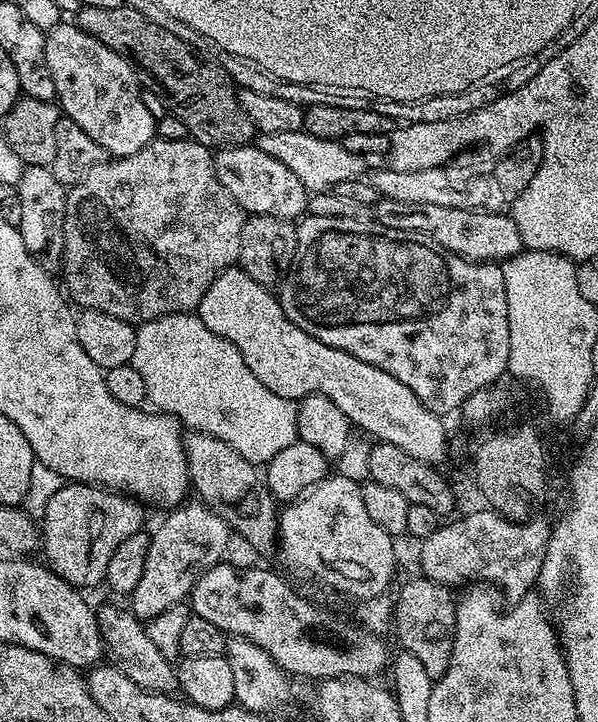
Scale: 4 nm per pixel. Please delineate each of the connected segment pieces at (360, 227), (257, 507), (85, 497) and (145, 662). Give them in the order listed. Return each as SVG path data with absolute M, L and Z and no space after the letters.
M305 215L296 224L296 262L291 272L279 285L278 299L286 318L290 318L294 326L306 330L306 334L318 338L318 342L326 342L326 346L346 350L346 354L354 354L354 358L362 358L362 362L370 362L370 366L378 366L386 370L386 374L394 374L398 382L403 382L404 385L410 386L410 390L414 390L418 402L422 402L426 410L436 413L441 418L447 417L447 412L452 412L455 408L456 411L463 409L466 398L470 398L470 394L483 388L493 387L499 381L496 379L508 372L510 318L506 306L506 282L503 267L496 262L463 260L462 257L438 246L438 242L417 232L390 230L373 221L356 222L351 218Z
M189 431L184 436L184 449L186 450L186 462L188 463L188 479L199 499L212 509L218 518L222 518L233 533L236 532L256 552L268 552L275 549L278 544L278 501L273 496L264 482L261 469L251 464L234 446L226 446L222 438L214 438L205 432Z
M65 482L58 494L50 498L42 517L42 553L44 552L43 559L47 567L81 590L103 585L106 581L106 566L110 566L114 550L118 550L118 546L126 542L126 538L138 534L145 527L144 511L146 508L141 501L133 500L122 492L114 492L110 488L101 488L95 484Z
M104 604L96 612L96 621L100 624L100 636L104 639L107 655L109 657L112 655L111 663L122 674L126 674L130 682L138 682L138 686L151 692L172 694L179 689L180 682L176 677L176 664L162 658L154 642L150 642L144 624L138 617L132 615L127 607L119 608L116 604Z

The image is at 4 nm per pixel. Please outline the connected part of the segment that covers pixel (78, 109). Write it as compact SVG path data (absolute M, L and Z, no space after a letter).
M61 22L50 29L44 37L46 42L46 66L50 66L50 78L54 78L54 90L58 107L63 115L68 116L98 146L102 146L109 157L129 156L138 154L142 146L146 146L156 136L156 119L146 110L142 102L142 80L137 69L127 56L116 53L108 46L104 46L98 38L92 37L79 27L76 22Z

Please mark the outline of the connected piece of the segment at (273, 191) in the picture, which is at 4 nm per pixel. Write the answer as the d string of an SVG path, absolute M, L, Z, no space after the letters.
M240 144L236 148L221 148L212 157L212 165L218 174L218 182L226 186L230 198L238 202L245 213L253 216L273 216L295 221L308 212L309 190L298 182L298 178L278 158L262 154L262 150L252 144Z

